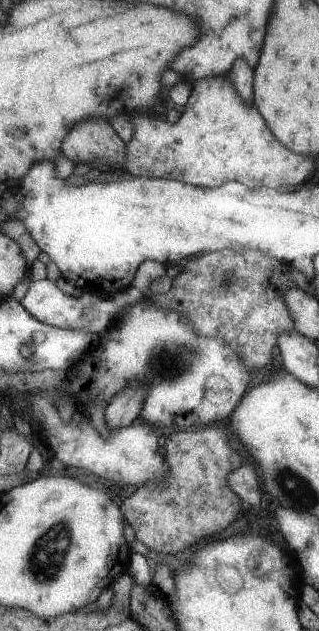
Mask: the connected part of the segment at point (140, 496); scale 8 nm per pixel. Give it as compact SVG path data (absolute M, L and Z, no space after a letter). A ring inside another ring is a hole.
M224 422L214 423L199 429L168 431L164 439L166 449L164 458L167 466L171 468L168 478L162 478L156 482L156 486L140 486L121 504L124 520L130 524L134 536L138 542L142 542L149 550L164 554L174 554L194 542L200 536L212 534L214 538L226 528L232 520L238 517L238 512L244 508L239 496L236 496L226 480L232 470L236 470L242 464L240 452L236 452L228 442L230 430Z

